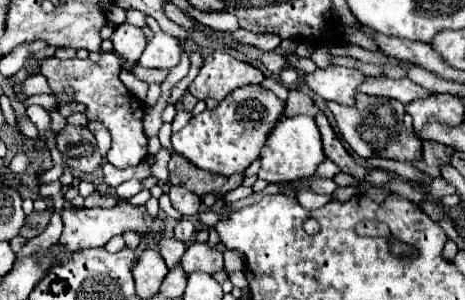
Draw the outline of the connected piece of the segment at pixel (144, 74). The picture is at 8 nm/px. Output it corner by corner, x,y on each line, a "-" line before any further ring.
136,65
136,67
132,69
132,73
134,73
138,79
146,81
146,83
158,83
158,85
162,85
162,81
164,81
166,75
168,75
166,69
144,69
144,67
140,67
140,65

